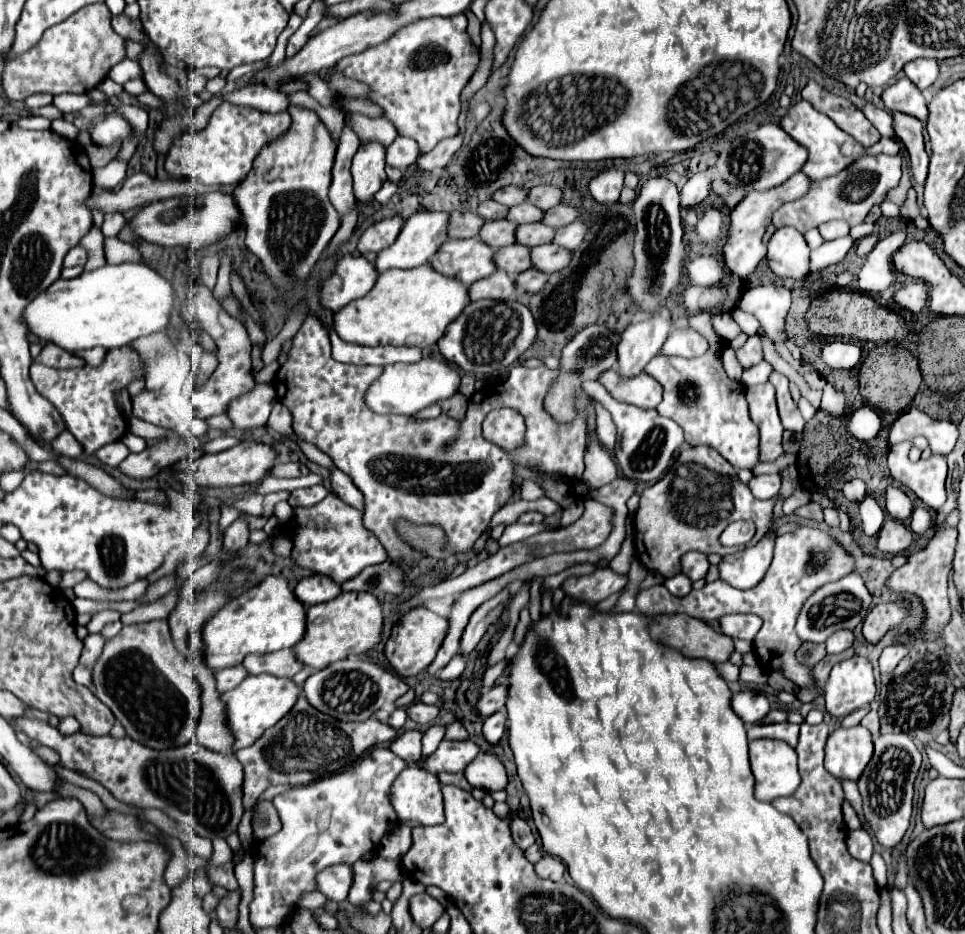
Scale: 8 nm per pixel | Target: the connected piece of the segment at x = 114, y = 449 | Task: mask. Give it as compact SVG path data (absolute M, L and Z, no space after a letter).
M122 441L112 443L112 445L108 445L108 447L102 447L102 449L96 453L96 457L98 457L102 463L108 463L108 465L120 465L128 455L130 455L130 449L128 449Z

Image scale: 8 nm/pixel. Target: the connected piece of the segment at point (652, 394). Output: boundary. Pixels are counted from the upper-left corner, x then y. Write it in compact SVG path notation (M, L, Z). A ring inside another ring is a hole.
M608 369L598 377L598 381L612 393L614 399L618 399L622 403L632 403L632 405L638 405L644 409L654 409L662 399L660 383L646 373L642 373L636 379L620 381L616 371Z

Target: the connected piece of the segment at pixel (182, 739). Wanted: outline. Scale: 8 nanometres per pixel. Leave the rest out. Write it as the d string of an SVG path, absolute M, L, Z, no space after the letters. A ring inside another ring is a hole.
M146 621L146 623L124 625L116 637L106 641L102 655L98 657L92 671L92 685L94 685L94 695L104 705L110 707L110 711L122 723L126 733L138 743L164 749L164 747L184 745L196 735L196 725L198 725L196 719L200 719L200 685L194 681L190 661L184 657L184 653L180 653L174 647L168 621Z

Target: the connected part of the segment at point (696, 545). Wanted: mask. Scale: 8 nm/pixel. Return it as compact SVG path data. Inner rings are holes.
M696 445L696 447L688 447L682 449L680 455L674 459L672 467L666 471L666 475L656 481L652 487L644 489L640 495L640 507L638 507L638 515L634 515L634 551L636 551L636 559L650 571L658 571L664 577L672 577L676 573L680 573L680 557L688 551L700 551L700 553L718 553L718 555L728 555L728 553L736 553L744 547L756 545L772 527L772 507L774 507L778 495L774 496L770 501L760 501L752 495L750 487L746 483L742 483L736 475L736 469L718 453L712 451L706 445ZM730 521L754 521L756 523L756 537L744 545L744 547L724 547L718 537L720 533L730 525Z

